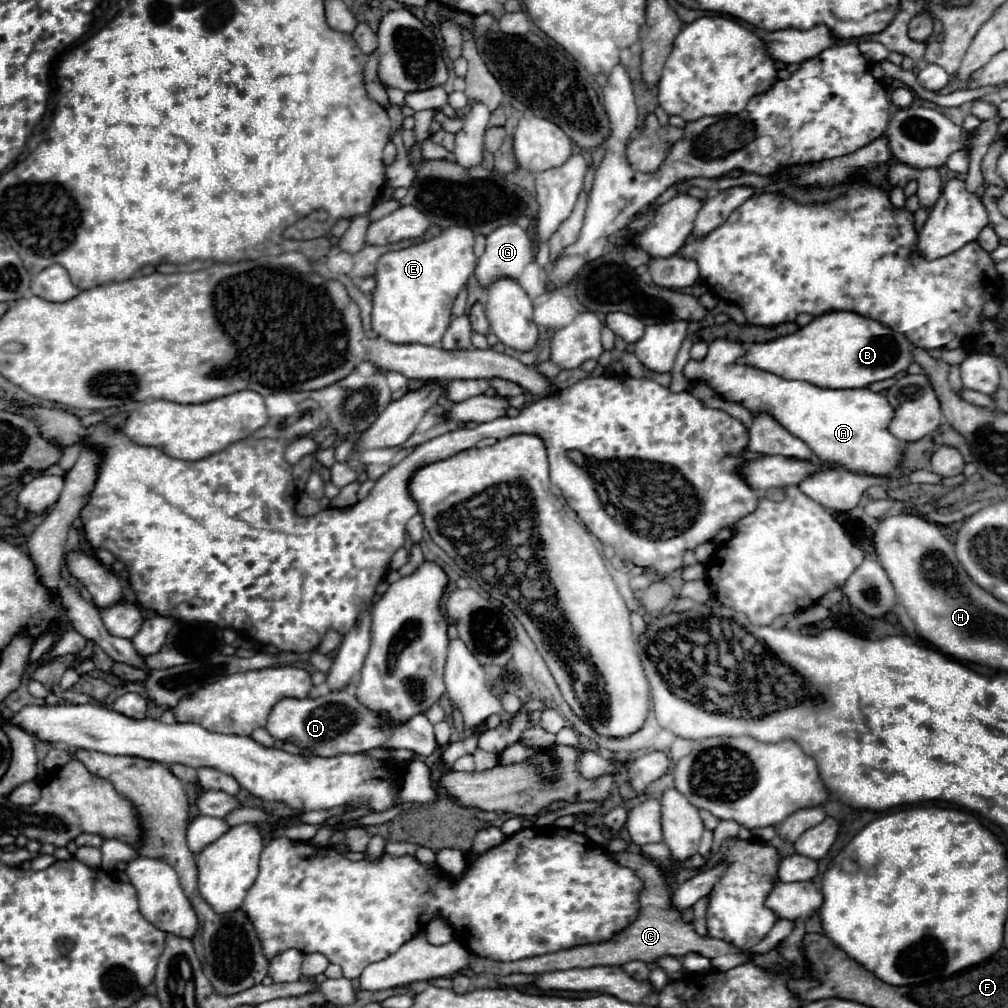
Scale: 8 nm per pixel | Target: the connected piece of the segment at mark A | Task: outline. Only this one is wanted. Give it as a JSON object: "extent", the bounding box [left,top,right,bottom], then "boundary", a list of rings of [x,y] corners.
{"extent":[684,339,900,475],"boundary":[[[718,339],[718,341],[710,343],[710,349],[708,349],[708,355],[704,361],[690,359],[686,363],[684,375],[690,381],[708,383],[726,401],[742,403],[750,411],[758,411],[758,407],[766,407],[766,411],[770,411],[770,415],[774,415],[774,419],[778,419],[778,423],[782,423],[782,427],[786,427],[792,435],[798,435],[798,439],[802,439],[814,451],[814,455],[824,463],[848,467],[854,471],[864,471],[870,475],[888,475],[888,473],[896,471],[896,467],[900,463],[900,449],[898,449],[900,441],[894,439],[894,435],[890,435],[890,431],[888,431],[888,423],[894,417],[894,409],[890,407],[888,399],[882,393],[874,393],[866,387],[846,391],[846,389],[820,389],[806,381],[788,381],[774,373],[766,373],[766,371],[758,371],[754,367],[742,367],[742,365],[734,363],[734,359],[738,359],[738,355],[742,355],[742,351],[746,351],[746,347],[742,343]]]}

